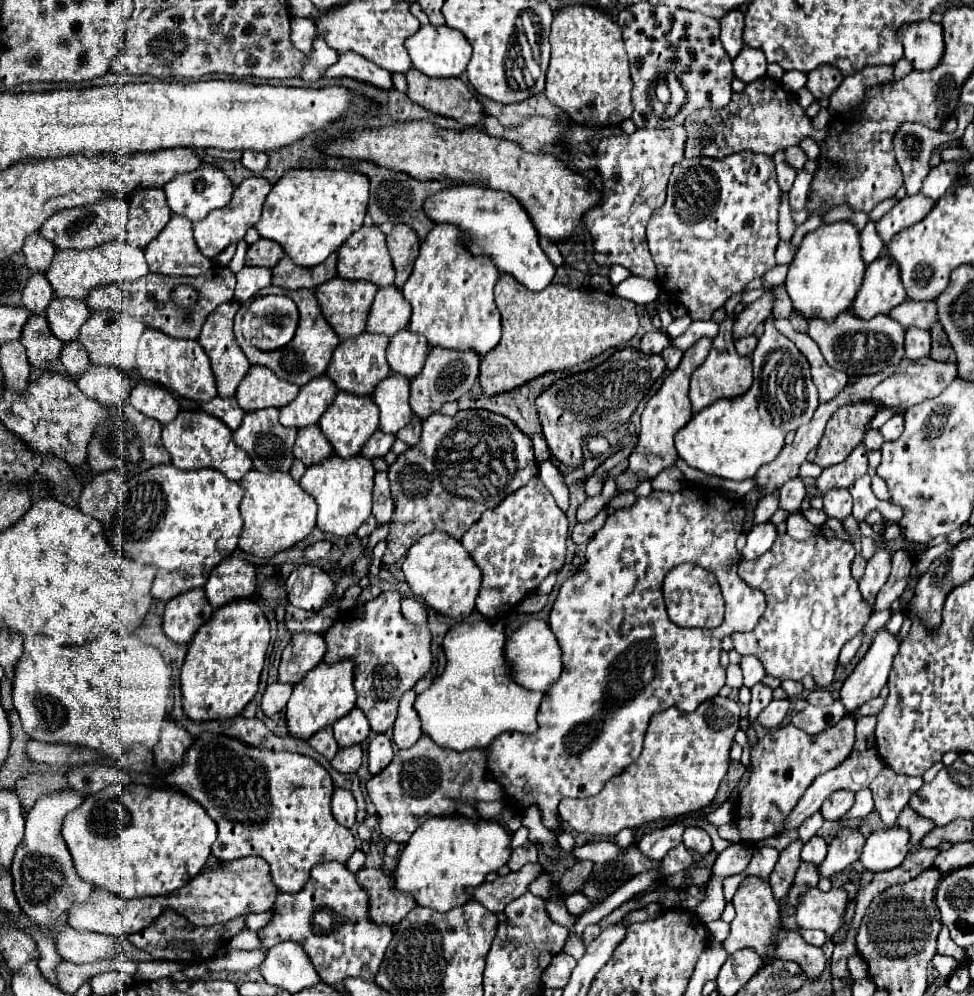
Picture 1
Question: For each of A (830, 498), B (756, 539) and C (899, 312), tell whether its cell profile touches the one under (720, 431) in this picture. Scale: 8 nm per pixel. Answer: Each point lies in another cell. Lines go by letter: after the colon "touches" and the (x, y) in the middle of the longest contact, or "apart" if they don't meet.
A: apart
B: apart
C: apart

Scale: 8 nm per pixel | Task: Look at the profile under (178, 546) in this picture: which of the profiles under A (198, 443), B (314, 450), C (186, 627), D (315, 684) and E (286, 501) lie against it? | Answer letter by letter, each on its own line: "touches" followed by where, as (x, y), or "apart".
A: touches (205, 467)
B: apart
C: touches (185, 592)
D: apart
E: touches (240, 514)

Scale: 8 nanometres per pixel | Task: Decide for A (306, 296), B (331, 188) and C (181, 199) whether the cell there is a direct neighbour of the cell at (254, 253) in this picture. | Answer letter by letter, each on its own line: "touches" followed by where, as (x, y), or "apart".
A: apart
B: touches (274, 241)
C: apart

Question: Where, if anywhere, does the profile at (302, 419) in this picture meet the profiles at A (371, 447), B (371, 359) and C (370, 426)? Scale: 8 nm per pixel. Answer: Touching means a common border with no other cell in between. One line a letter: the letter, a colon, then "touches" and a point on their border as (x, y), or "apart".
A: apart
B: touches (332, 381)
C: touches (327, 408)

